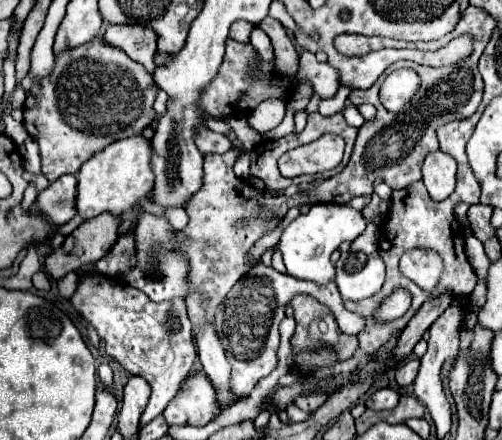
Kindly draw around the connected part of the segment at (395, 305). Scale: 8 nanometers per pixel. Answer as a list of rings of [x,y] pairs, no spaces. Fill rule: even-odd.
[[[398,289],[382,303],[376,317],[378,321],[392,321],[396,317],[402,317],[402,313],[406,313],[408,307],[410,307],[410,293],[406,293],[404,289]]]

